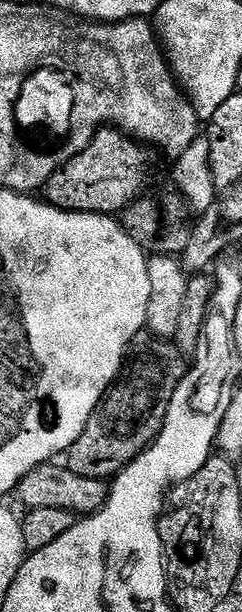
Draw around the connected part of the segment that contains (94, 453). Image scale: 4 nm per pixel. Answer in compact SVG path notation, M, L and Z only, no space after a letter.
M144 331L139 333L136 338L142 343L150 345L148 347L150 355L146 359L146 367L142 365L142 371L144 371L142 379L138 379L136 383L134 381L128 383L124 379L122 383L113 382L108 386L103 399L98 403L98 407L94 407L82 435L78 435L76 442L67 451L66 464L70 471L74 471L74 475L86 475L101 479L115 478L116 474L121 473L139 453L143 453L162 431L170 407L170 399L174 399L174 391L185 375L186 363L178 363L178 354L181 352L174 351L174 347L168 347L168 341L165 345L158 343L158 337L152 341L144 341Z

